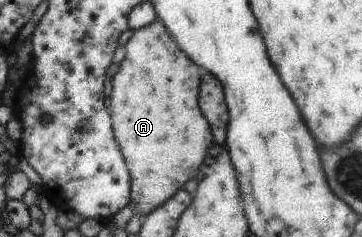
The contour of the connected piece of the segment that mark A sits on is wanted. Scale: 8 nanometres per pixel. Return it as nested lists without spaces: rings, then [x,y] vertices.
[[[158,19],[157,23],[149,27],[135,30],[126,49],[126,58],[113,77],[112,103],[109,109],[112,112],[113,125],[121,151],[125,154],[129,169],[132,170],[133,210],[135,214],[140,214],[144,218],[166,201],[171,200],[183,187],[183,183],[195,175],[197,167],[203,163],[207,147],[213,143],[213,135],[197,101],[199,81],[201,81],[199,67],[175,47],[161,20]]]

